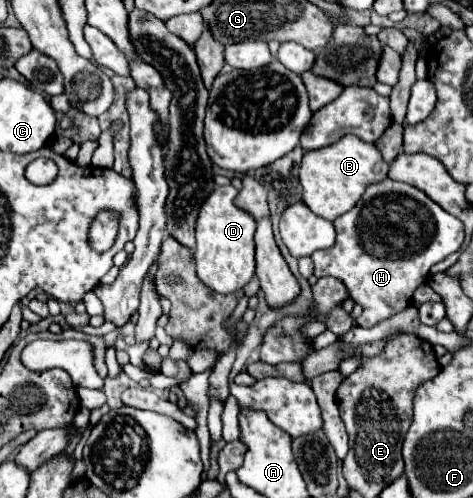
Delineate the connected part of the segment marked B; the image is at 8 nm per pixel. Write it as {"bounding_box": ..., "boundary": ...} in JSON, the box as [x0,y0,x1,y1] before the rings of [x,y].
{"bounding_box":[300,136,388,220],"boundary":[[[346,136],[332,146],[306,152],[300,164],[300,184],[304,188],[304,204],[326,220],[336,220],[348,212],[364,194],[368,184],[380,182],[388,176],[388,164],[374,144],[366,144],[356,136]]]}

